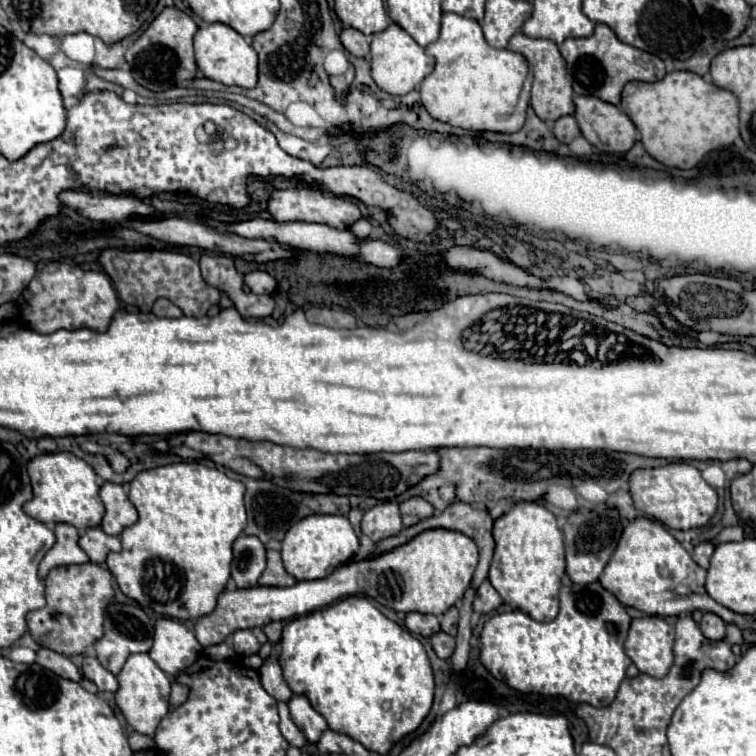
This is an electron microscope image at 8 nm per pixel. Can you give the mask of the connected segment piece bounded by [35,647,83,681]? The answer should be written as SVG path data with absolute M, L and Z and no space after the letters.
M39 647L35 661L37 661L37 665L41 665L41 667L53 671L55 675L59 675L59 677L63 677L63 679L79 681L79 679L83 677L81 671L71 663L69 657L61 655L61 653L55 653L55 651L47 649L47 647Z

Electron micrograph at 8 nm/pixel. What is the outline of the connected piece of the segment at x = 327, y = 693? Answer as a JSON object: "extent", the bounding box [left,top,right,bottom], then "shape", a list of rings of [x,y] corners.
{"extent":[279,597,435,755],"shape":[[[345,597],[329,607],[293,619],[283,629],[279,663],[289,689],[297,695],[305,695],[331,729],[349,735],[379,755],[389,753],[399,739],[415,731],[433,703],[435,683],[425,647],[409,631],[387,619],[367,597]]]}

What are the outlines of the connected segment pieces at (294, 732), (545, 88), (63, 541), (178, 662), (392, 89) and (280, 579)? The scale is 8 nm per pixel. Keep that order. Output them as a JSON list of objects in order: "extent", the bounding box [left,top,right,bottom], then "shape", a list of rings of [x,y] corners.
[{"extent":[277,703,307,747],"shape":[[[277,703],[277,709],[279,709],[279,729],[281,729],[281,733],[283,733],[283,737],[291,743],[291,745],[295,745],[295,747],[303,747],[305,743],[307,743],[307,739],[305,739],[305,735],[301,733],[301,729],[291,721],[291,715],[289,715],[289,709],[287,709],[287,703]]]},{"extent":[509,33,575,121],"shape":[[[515,33],[509,39],[509,47],[515,53],[521,53],[533,67],[533,89],[531,89],[531,107],[535,109],[537,117],[547,121],[547,119],[559,119],[563,115],[571,115],[575,111],[573,105],[573,89],[571,83],[567,81],[567,69],[565,61],[553,41],[547,39],[531,39],[525,33]]]},{"extent":[39,523,89,579],"shape":[[[57,523],[55,525],[55,537],[57,537],[55,545],[47,551],[47,555],[39,563],[39,579],[45,579],[47,573],[53,567],[73,565],[73,563],[87,563],[89,561],[87,553],[77,543],[79,533],[77,533],[77,529],[73,525]]]},{"extent":[149,617,201,675],"shape":[[[161,617],[155,623],[153,647],[149,657],[167,673],[177,675],[179,671],[191,667],[201,653],[201,645],[195,635],[179,621]]]},{"extent":[371,23,433,95],"shape":[[[391,23],[385,31],[379,31],[373,35],[371,41],[371,73],[373,81],[387,93],[391,95],[407,95],[413,91],[427,73],[433,69],[433,59],[425,55],[423,47],[413,41],[413,37],[401,29],[397,23]]]},{"extent":[259,549,295,587],"shape":[[[275,549],[267,551],[267,567],[263,575],[259,577],[259,585],[271,585],[271,587],[291,587],[295,585],[295,579],[285,571],[281,563],[281,555]]]}]

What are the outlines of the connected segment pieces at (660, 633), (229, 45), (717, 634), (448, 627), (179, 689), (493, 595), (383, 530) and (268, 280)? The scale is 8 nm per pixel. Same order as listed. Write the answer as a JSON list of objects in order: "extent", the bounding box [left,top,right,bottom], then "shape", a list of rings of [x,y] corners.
[{"extent":[625,615,673,677],"shape":[[[645,615],[631,621],[625,653],[641,673],[663,677],[673,665],[673,641],[673,625],[657,615]]]},{"extent":[195,23,257,89],"shape":[[[211,23],[207,27],[201,27],[195,37],[195,59],[199,71],[213,81],[219,81],[223,85],[239,85],[245,89],[255,87],[257,81],[257,53],[255,49],[229,25],[225,23]]]},{"extent":[701,613,725,641],"shape":[[[705,613],[701,619],[701,633],[711,641],[725,639],[725,621],[715,613]]]},{"extent":[441,607,459,637],"shape":[[[451,607],[449,611],[445,611],[445,613],[441,615],[441,631],[449,633],[451,637],[455,637],[455,635],[457,635],[457,619],[459,619],[457,607]]]},{"extent":[169,683,189,709],"shape":[[[173,683],[173,685],[171,685],[171,695],[169,695],[169,705],[171,705],[173,709],[179,707],[179,705],[187,699],[187,693],[189,693],[189,689],[187,689],[185,685]]]},{"extent":[473,579,501,613],"shape":[[[485,579],[479,587],[477,587],[477,595],[473,601],[473,609],[477,613],[489,613],[493,609],[497,609],[501,605],[501,597],[495,591],[495,587],[489,583],[489,579]]]},{"extent":[361,501,403,543],"shape":[[[385,501],[371,507],[361,519],[363,535],[371,537],[375,543],[397,535],[401,529],[403,529],[403,523],[401,523],[399,505],[393,501]]]},{"extent":[243,271,277,295],"shape":[[[251,271],[251,273],[243,275],[243,281],[253,293],[265,293],[265,295],[271,295],[277,285],[275,279],[265,271]]]}]

